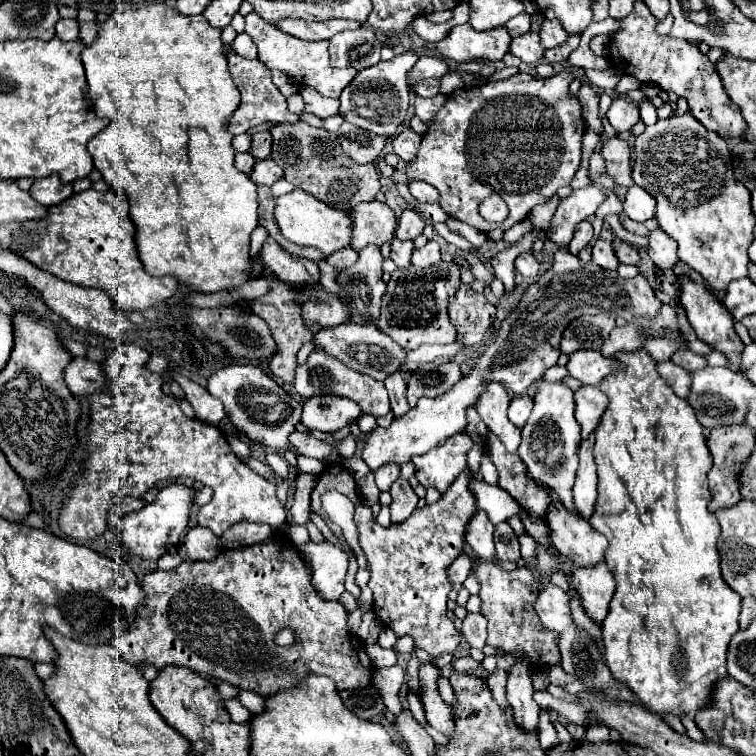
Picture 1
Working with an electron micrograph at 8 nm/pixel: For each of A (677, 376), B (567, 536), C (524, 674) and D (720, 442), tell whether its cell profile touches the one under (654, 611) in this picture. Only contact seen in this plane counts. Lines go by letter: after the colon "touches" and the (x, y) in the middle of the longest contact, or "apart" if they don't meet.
A: touches (668, 384)
B: touches (600, 534)
C: apart
D: touches (707, 478)

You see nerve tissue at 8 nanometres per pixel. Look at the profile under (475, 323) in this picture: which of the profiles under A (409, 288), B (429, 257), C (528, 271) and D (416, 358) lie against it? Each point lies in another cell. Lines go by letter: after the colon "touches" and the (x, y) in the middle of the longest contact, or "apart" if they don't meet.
A: touches (448, 312)
B: apart
C: apart
D: touches (461, 342)

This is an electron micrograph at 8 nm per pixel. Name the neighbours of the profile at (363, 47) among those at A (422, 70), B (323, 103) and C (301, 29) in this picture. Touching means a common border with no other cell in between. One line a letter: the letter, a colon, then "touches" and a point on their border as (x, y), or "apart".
A: apart
B: apart
C: touches (345, 30)

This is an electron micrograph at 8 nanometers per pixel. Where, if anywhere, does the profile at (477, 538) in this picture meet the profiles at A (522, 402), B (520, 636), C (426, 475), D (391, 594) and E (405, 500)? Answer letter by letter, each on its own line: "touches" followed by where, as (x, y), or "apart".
A: apart
B: touches (481, 558)
C: apart
D: touches (465, 528)
E: apart

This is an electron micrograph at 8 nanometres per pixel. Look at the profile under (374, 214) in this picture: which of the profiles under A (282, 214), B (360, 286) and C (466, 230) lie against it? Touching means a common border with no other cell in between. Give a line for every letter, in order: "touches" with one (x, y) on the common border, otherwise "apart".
A: touches (352, 233)
B: touches (369, 244)
C: apart

